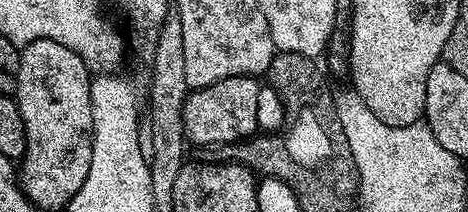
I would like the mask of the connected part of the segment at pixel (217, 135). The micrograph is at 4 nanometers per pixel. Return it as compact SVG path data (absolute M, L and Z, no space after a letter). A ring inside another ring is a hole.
M232 75L207 87L191 90L183 105L185 138L199 148L249 140L257 132L254 130L258 127L258 102L262 99L257 82L259 80L253 75Z

